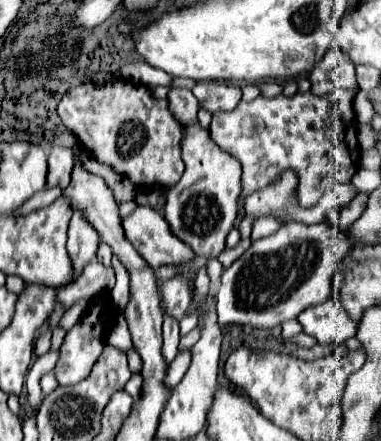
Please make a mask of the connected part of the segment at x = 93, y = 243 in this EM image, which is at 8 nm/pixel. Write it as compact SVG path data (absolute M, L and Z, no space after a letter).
M73 213L73 219L69 223L67 253L71 257L77 277L83 271L83 267L95 257L97 247L99 247L99 233L95 233L95 229L87 223L87 219L81 213Z

